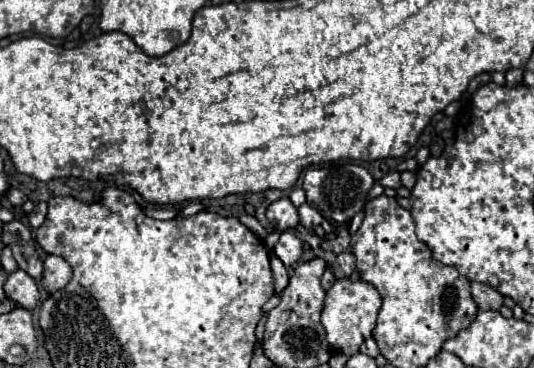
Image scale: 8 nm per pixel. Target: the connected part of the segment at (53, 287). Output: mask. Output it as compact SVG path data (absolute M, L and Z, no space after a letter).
M54 254L46 256L42 284L50 294L64 288L70 282L70 278L72 278L72 268L62 256L54 256Z

